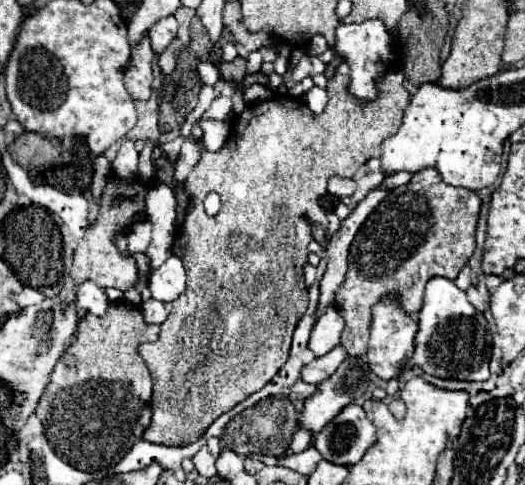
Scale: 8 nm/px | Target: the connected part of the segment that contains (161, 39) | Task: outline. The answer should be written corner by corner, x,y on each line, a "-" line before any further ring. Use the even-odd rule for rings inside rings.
165,17
165,19
157,21
151,27
151,31
149,31
149,41
151,41
153,53
161,55
171,45
175,35
177,35
177,21
175,21
175,17

